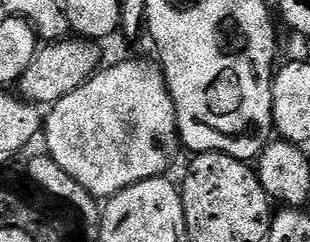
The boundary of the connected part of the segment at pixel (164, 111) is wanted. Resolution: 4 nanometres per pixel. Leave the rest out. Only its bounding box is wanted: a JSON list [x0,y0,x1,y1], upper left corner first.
[44,60,180,198]

